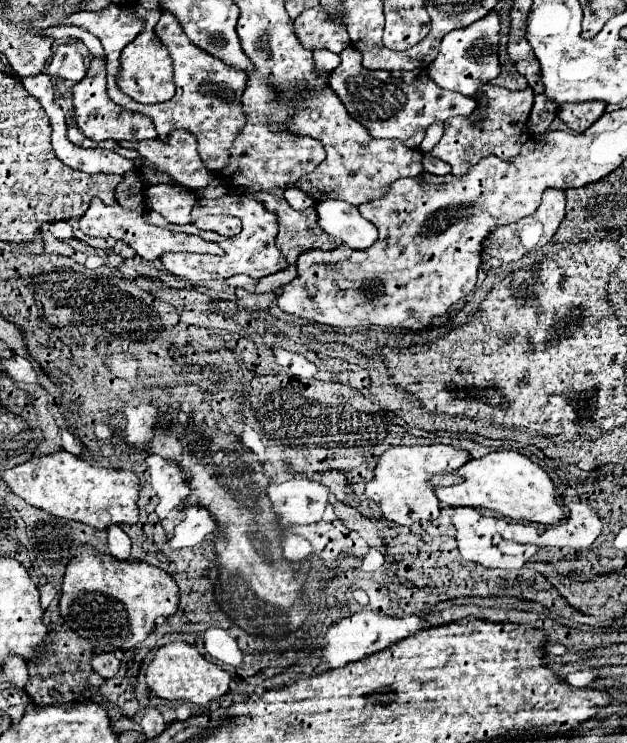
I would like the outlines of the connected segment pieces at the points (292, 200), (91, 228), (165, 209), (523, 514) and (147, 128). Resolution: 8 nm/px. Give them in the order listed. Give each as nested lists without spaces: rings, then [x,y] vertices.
[[[286,189],[284,191],[284,199],[288,201],[288,205],[292,209],[300,209],[300,211],[314,205],[314,199],[310,195],[306,195],[304,191],[300,191],[300,189]]]
[[[94,199],[88,207],[88,211],[84,213],[84,217],[80,219],[80,229],[90,235],[90,237],[114,237],[124,241],[126,245],[130,245],[142,259],[146,261],[154,261],[158,259],[162,253],[168,251],[192,251],[192,253],[212,253],[212,255],[224,256],[224,251],[210,241],[204,241],[198,235],[188,235],[188,233],[174,233],[170,229],[162,229],[162,227],[154,227],[148,225],[142,219],[142,207],[134,209],[134,211],[124,211],[118,203],[114,205],[104,205],[102,201]]]
[[[152,185],[146,191],[146,205],[160,213],[168,223],[186,225],[190,221],[190,211],[196,197],[190,189],[174,185]]]
[[[494,451],[480,459],[472,459],[470,463],[458,469],[458,475],[462,477],[462,483],[434,489],[442,505],[482,507],[514,521],[530,521],[542,525],[560,523],[564,517],[564,511],[554,495],[556,487],[546,475],[546,471],[516,451]]]
[[[94,57],[90,61],[90,67],[86,71],[86,77],[82,81],[78,81],[76,85],[72,85],[72,109],[74,109],[74,121],[78,125],[78,129],[92,141],[144,141],[144,139],[156,139],[156,129],[154,123],[150,121],[150,117],[128,111],[118,107],[116,103],[112,103],[106,95],[106,65],[104,59]]]

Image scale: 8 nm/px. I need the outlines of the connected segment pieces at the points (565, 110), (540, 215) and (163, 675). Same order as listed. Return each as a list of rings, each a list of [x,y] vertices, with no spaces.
[[[586,101],[586,103],[570,103],[558,107],[558,117],[576,133],[586,131],[594,121],[602,117],[606,103],[602,101]]]
[[[546,189],[542,195],[542,205],[538,207],[538,211],[530,217],[524,217],[512,225],[506,227],[498,227],[496,231],[492,231],[488,235],[488,239],[484,241],[484,263],[488,267],[500,267],[504,263],[512,263],[522,259],[528,251],[536,251],[540,247],[544,247],[552,235],[556,233],[560,221],[564,219],[564,205],[566,205],[566,195],[560,189]]]
[[[168,643],[156,651],[154,661],[146,669],[146,685],[156,697],[168,701],[186,701],[198,707],[206,707],[210,701],[222,697],[230,687],[232,677],[220,669],[216,663],[208,661],[198,653],[196,647],[188,643]]]

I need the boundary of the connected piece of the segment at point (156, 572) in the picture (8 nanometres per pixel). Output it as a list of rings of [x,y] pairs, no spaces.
[[[84,545],[80,555],[66,567],[60,615],[72,631],[88,639],[96,649],[114,653],[140,645],[152,633],[156,623],[178,613],[178,603],[178,585],[166,571],[140,561],[118,561]]]

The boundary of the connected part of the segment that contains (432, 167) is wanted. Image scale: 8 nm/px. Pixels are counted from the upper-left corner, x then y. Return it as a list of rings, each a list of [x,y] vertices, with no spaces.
[[[430,153],[424,155],[422,163],[424,163],[424,171],[428,171],[432,175],[448,175],[450,173],[450,165],[446,165],[442,159],[438,159],[438,157],[430,155]]]

